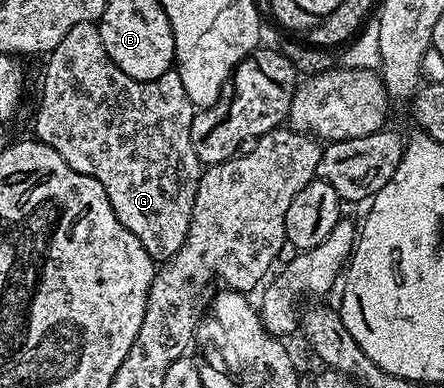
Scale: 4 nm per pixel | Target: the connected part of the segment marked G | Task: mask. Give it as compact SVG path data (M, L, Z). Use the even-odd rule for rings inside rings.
M81 22L76 24L76 28L70 29L68 36L64 36L64 40L60 40L60 44L56 44L56 48L48 55L45 62L46 71L42 74L42 95L38 98L38 111L34 114L33 137L48 148L60 152L60 160L64 160L64 164L68 164L76 172L80 172L84 176L92 176L96 180L100 180L100 184L104 184L104 192L108 192L108 200L112 204L120 224L124 224L124 228L128 228L128 232L132 232L132 236L136 236L136 240L140 240L140 244L144 244L144 252L148 252L150 258L155 260L174 258L180 252L180 248L188 236L198 182L202 179L204 169L203 163L198 161L196 152L192 148L192 120L196 113L196 107L192 100L188 100L188 92L184 92L184 83L180 81L177 69L172 68L168 72L164 72L164 76L151 82L141 82L128 76L108 56L104 44L100 40L97 25L92 22Z

